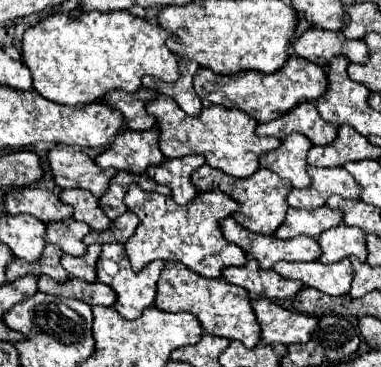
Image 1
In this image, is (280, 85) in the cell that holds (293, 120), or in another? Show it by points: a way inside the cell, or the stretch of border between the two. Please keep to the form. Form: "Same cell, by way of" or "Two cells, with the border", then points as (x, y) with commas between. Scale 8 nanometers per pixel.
Two cells, with the border (257, 124), (279, 119), (288, 111), (300, 105), (300, 103), (305, 103), (306, 101), (315, 102)

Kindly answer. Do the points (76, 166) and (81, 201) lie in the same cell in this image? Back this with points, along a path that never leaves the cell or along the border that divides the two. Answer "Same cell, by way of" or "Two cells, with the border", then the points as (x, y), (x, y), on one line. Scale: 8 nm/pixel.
Two cells, with the border (60, 190), (69, 188), (86, 189), (86, 191), (90, 191), (99, 200)

